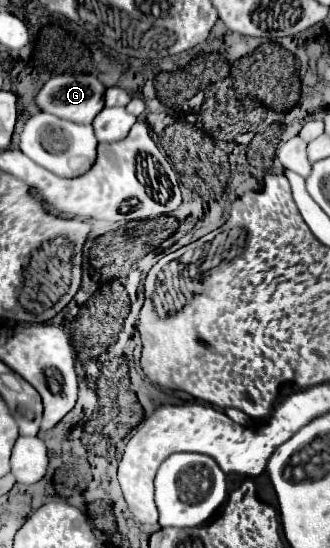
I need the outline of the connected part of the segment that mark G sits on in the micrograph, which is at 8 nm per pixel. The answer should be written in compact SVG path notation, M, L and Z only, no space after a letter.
M60 74L60 76L52 76L42 90L36 96L36 104L40 106L40 110L50 112L58 118L64 120L72 120L78 124L90 124L96 114L104 108L104 84L92 76L92 74Z

